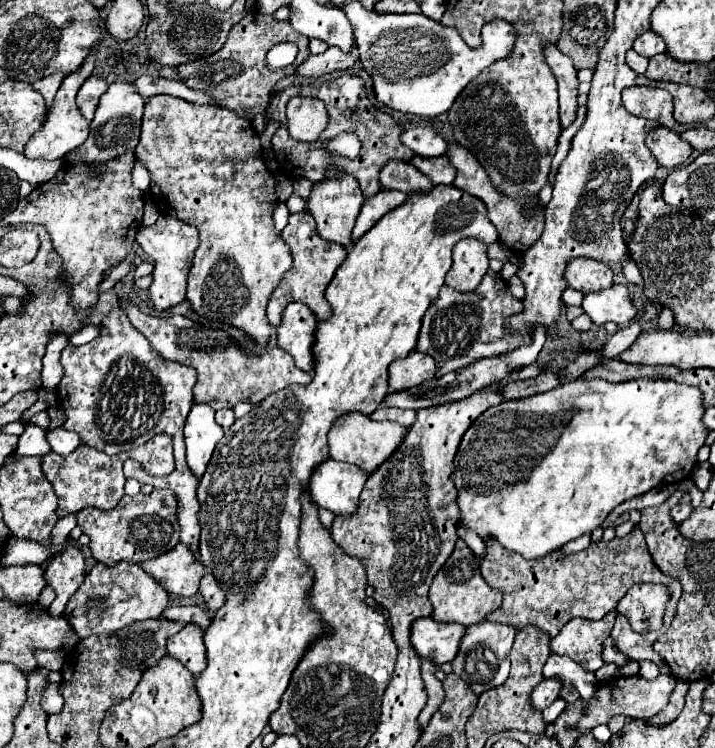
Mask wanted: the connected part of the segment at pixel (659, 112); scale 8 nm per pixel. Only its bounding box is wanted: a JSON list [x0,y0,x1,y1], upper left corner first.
[623,87,687,133]

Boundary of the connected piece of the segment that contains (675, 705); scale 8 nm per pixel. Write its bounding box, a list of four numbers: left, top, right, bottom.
[647,681,687,727]

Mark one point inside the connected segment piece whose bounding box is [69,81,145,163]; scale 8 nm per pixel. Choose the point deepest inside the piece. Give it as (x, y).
(115, 128)

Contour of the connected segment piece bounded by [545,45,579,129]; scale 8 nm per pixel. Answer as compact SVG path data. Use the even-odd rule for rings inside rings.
M549 45L545 49L545 59L547 65L551 67L557 83L559 83L559 105L561 105L561 129L567 129L577 115L577 87L579 87L579 79L577 79L577 69L573 67L571 59L561 55L561 51L557 51L555 45Z

